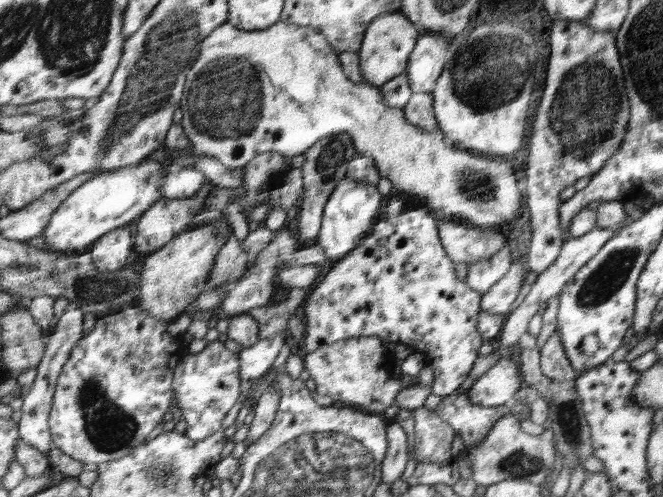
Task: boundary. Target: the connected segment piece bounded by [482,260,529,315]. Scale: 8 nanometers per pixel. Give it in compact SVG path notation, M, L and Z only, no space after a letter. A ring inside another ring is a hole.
M514 260L514 264L510 266L505 276L493 286L489 293L483 294L482 312L506 315L512 303L517 300L528 272L526 262Z

